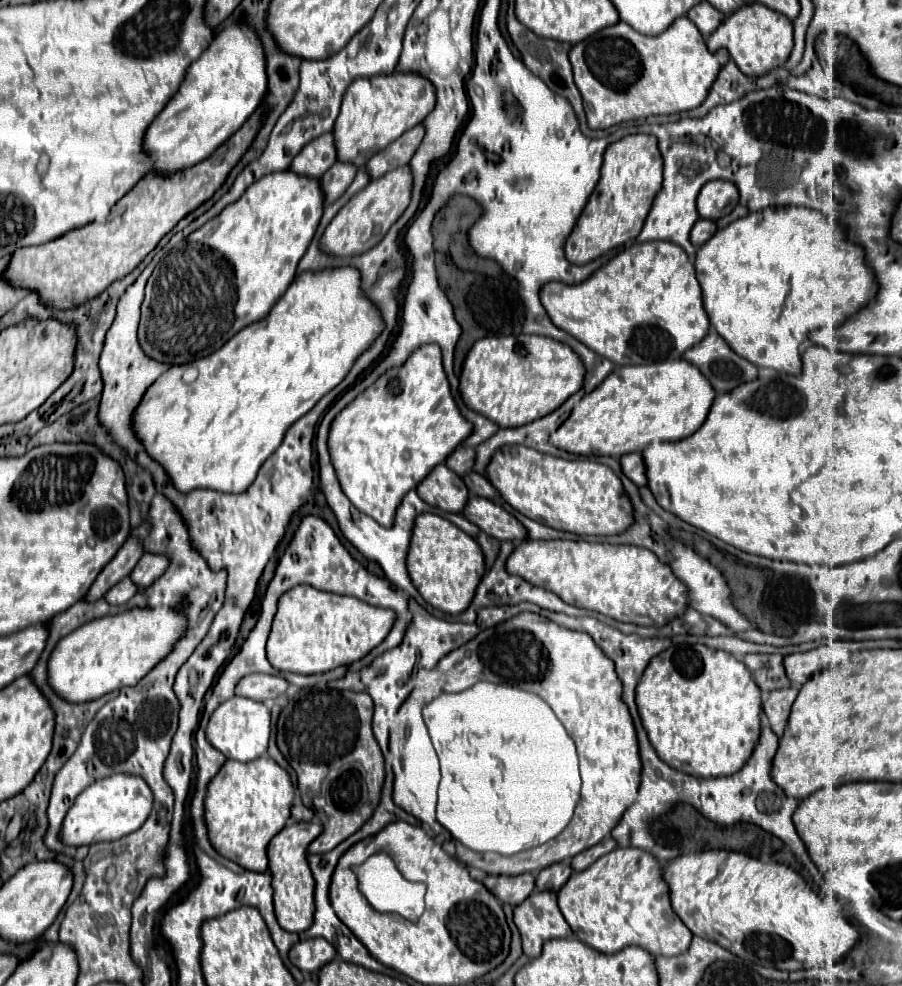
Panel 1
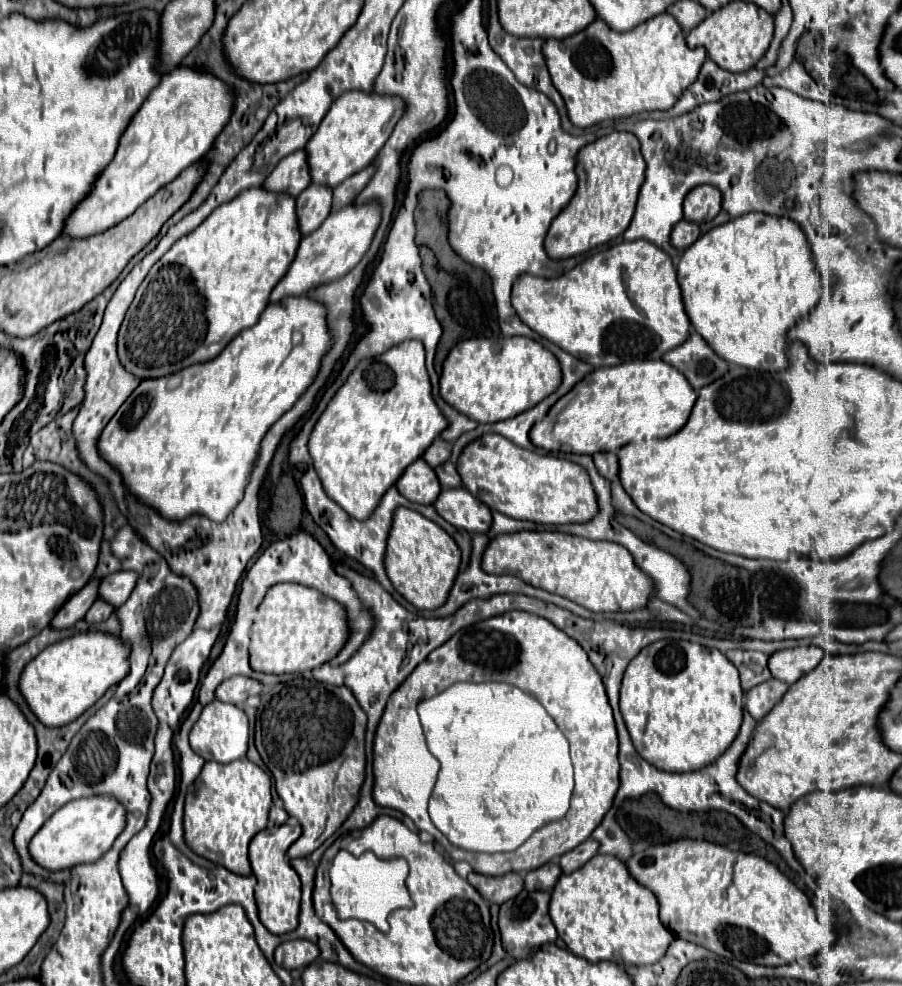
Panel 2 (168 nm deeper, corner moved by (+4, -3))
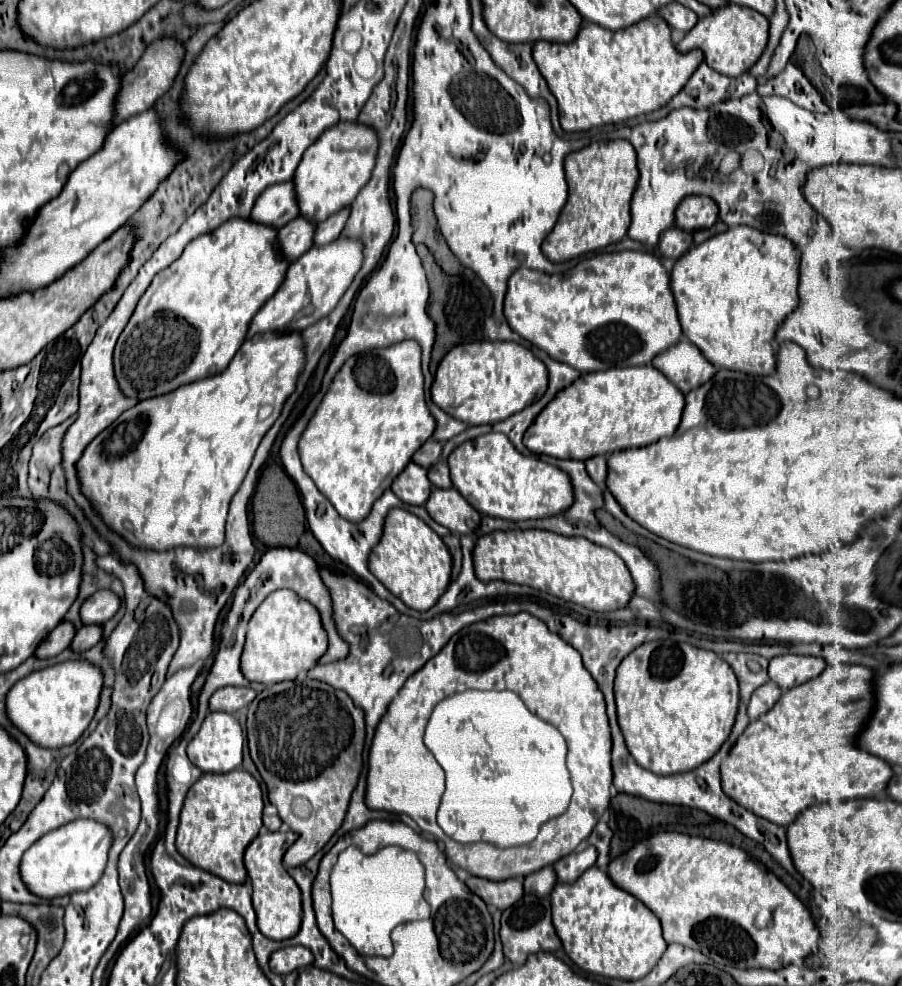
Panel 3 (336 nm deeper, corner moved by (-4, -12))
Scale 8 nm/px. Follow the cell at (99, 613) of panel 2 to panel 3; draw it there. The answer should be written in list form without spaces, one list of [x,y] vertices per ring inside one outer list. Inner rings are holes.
[[[82,625],[82,629],[78,629],[76,639],[72,641],[72,649],[74,651],[86,651],[90,647],[94,647],[104,635],[102,625]]]

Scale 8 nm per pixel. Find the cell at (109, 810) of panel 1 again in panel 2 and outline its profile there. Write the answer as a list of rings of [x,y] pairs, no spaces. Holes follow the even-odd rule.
[[[92,796],[72,800],[62,806],[48,822],[34,834],[28,844],[28,852],[38,866],[46,870],[66,870],[84,862],[96,862],[106,850],[110,850],[116,836],[124,830],[126,810],[120,802],[110,796]]]

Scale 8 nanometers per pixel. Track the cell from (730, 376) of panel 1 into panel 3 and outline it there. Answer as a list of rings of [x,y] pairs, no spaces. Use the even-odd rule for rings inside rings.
[[[682,337],[676,347],[660,353],[654,359],[654,367],[660,369],[682,393],[704,385],[716,373],[716,367],[704,359],[700,349],[686,337]]]

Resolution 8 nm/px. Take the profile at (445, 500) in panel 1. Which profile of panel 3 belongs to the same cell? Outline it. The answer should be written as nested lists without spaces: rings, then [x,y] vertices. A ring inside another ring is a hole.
[[[410,463],[406,467],[406,471],[402,471],[394,479],[392,491],[404,503],[424,505],[432,493],[432,483],[428,479],[428,471],[416,463]]]

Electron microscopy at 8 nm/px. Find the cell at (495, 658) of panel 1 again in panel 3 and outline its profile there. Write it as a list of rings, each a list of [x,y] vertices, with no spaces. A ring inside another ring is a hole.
[[[516,613],[516,615],[500,615],[492,617],[480,623],[474,623],[470,627],[464,627],[464,631],[456,633],[448,645],[432,657],[416,675],[412,675],[404,687],[398,691],[398,695],[392,699],[386,715],[380,719],[376,727],[376,735],[370,747],[370,761],[368,761],[368,787],[366,787],[366,803],[370,809],[382,809],[390,813],[404,813],[410,815],[422,831],[428,831],[446,843],[446,857],[458,865],[460,869],[468,871],[474,877],[484,877],[490,881],[504,881],[514,877],[526,877],[530,873],[536,873],[548,865],[554,865],[562,857],[570,855],[596,827],[600,817],[610,805],[612,799],[612,735],[606,715],[606,701],[602,691],[598,689],[592,675],[582,665],[582,655],[568,645],[560,635],[548,631],[548,627],[528,613]],[[462,691],[514,691],[526,707],[536,713],[538,717],[552,723],[566,739],[568,743],[568,769],[572,775],[574,795],[568,811],[560,815],[560,819],[550,819],[540,829],[540,835],[528,845],[528,847],[510,847],[510,849],[496,849],[488,847],[488,843],[474,843],[474,845],[460,845],[448,841],[444,831],[440,831],[436,823],[436,811],[444,793],[444,769],[432,759],[432,753],[424,747],[422,735],[426,721],[434,709],[436,703],[442,699],[462,693]]]

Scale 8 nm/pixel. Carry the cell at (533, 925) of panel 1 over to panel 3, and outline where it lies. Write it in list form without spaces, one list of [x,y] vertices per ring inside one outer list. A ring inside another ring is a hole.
[[[524,895],[520,903],[512,905],[502,913],[502,929],[500,929],[500,939],[504,945],[504,955],[514,963],[514,965],[524,965],[528,955],[538,953],[538,951],[558,951],[562,947],[554,925],[552,925],[552,915],[550,915],[550,899],[542,899],[536,895]]]

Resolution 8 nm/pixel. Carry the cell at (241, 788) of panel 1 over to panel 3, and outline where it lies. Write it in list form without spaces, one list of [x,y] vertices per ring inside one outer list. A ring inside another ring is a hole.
[[[236,769],[228,775],[204,773],[186,795],[176,847],[192,865],[220,875],[226,881],[244,883],[248,877],[244,867],[244,851],[264,825],[262,811],[264,795],[260,783],[248,771]]]

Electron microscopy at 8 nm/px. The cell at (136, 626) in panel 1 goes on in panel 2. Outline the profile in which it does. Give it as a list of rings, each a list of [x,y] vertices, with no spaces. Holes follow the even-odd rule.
[[[82,632],[50,644],[20,674],[20,694],[28,708],[46,726],[66,726],[84,714],[96,700],[128,674],[128,646],[104,632]]]

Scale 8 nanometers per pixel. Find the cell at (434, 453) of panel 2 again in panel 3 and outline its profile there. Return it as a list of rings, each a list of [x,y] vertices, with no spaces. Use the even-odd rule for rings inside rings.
[[[428,439],[418,451],[416,451],[416,455],[414,455],[414,461],[418,463],[418,465],[422,465],[422,467],[432,467],[438,459],[440,459],[440,455],[442,455],[442,443],[438,443],[438,441],[434,441],[434,439]]]

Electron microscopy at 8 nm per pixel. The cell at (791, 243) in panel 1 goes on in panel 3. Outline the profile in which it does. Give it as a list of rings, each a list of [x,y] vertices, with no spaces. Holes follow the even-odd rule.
[[[734,227],[734,229],[728,229],[720,235],[714,235],[710,237],[708,241],[700,243],[700,245],[694,245],[686,255],[682,255],[672,273],[670,273],[670,279],[672,279],[672,291],[676,295],[676,307],[678,307],[678,315],[680,315],[680,325],[684,327],[684,335],[696,345],[700,347],[702,355],[716,367],[726,367],[726,369],[732,369],[732,371],[740,371],[740,373],[752,373],[752,375],[772,375],[776,371],[776,351],[772,347],[772,341],[774,341],[774,335],[780,327],[780,323],[784,321],[784,317],[792,311],[798,309],[800,305],[800,299],[798,299],[798,275],[800,275],[800,249],[790,241],[790,239],[784,239],[782,235],[772,235],[772,233],[764,233],[764,231],[758,231],[758,229],[752,229],[752,227]]]

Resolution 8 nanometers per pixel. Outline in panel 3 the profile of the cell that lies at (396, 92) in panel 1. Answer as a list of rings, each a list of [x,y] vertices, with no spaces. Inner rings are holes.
[[[340,121],[334,127],[328,127],[328,131],[324,131],[312,147],[308,147],[294,175],[296,195],[300,199],[300,215],[320,223],[340,211],[344,205],[352,203],[364,183],[368,183],[372,177],[378,147],[380,139],[374,127],[358,121]]]

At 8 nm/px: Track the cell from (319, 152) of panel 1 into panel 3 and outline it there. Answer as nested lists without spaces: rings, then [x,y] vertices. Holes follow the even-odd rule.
[[[294,181],[272,185],[260,199],[256,201],[256,207],[252,209],[252,219],[258,223],[266,223],[272,227],[284,227],[288,221],[292,221],[296,215],[300,215],[300,207],[296,201],[296,189]]]

